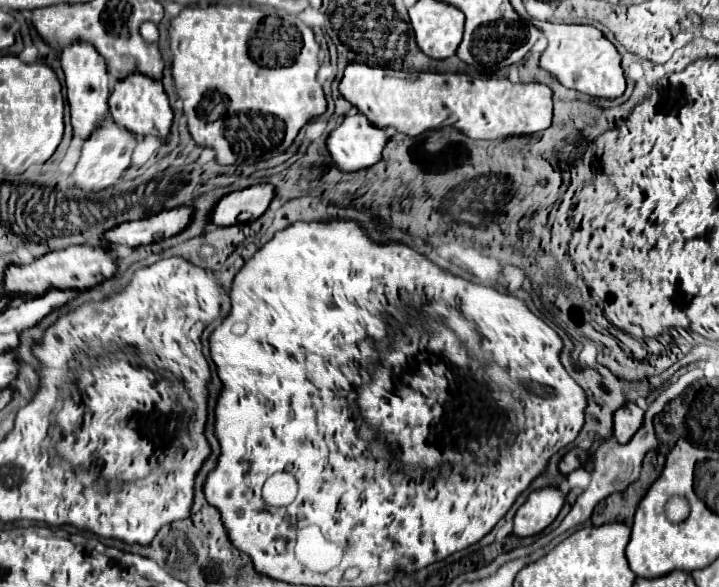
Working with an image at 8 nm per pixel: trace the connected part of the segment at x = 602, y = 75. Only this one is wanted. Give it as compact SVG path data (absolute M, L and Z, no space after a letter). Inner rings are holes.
M548 24L546 38L548 48L540 56L540 66L550 72L560 84L598 98L622 96L626 80L620 66L620 54L600 30L588 24Z

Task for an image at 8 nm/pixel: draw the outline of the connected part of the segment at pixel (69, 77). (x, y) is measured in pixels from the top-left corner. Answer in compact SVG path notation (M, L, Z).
M82 40L70 44L62 50L60 62L62 62L62 70L66 74L66 88L68 88L68 102L70 102L70 112L72 112L74 134L78 134L86 140L88 134L106 116L108 96L110 96L110 88L108 88L110 74L108 74L104 58L96 50L92 50L90 42L82 42Z

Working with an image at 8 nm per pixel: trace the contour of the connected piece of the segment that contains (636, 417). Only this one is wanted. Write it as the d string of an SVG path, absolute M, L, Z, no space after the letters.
M626 402L622 408L618 408L614 414L614 438L618 442L628 442L628 438L632 438L632 434L640 428L642 416L644 410L634 402Z

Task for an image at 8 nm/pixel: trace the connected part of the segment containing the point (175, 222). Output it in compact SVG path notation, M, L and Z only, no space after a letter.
M180 206L180 208L164 210L160 214L154 214L150 218L142 218L136 222L122 222L102 236L102 244L140 246L140 244L160 242L184 230L190 222L190 216L192 216L192 208Z

